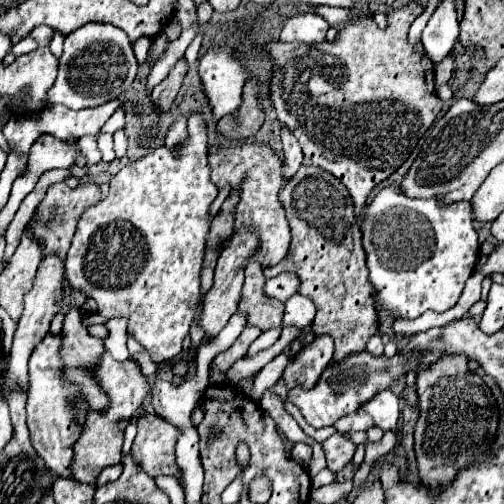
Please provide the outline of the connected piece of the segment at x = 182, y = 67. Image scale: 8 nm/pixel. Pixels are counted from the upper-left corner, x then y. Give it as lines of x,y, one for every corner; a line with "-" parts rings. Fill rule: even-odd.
182,57
182,59
170,69
170,73
166,75
166,79
160,81
160,83
154,87
154,91
152,91
152,101
154,101
156,105
160,105
160,111
162,111
162,113
168,113
168,111
170,111
172,101
174,101
176,95
178,95
178,89
180,89
180,85
182,85
182,79
184,79
186,71
188,71
188,63
186,63
186,59

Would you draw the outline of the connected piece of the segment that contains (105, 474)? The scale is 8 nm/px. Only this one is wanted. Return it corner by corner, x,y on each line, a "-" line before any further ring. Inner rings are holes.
112,465
112,467
106,467
102,473
100,473
100,479
98,479
98,485
106,485
108,481
116,481
118,477
122,475
122,465

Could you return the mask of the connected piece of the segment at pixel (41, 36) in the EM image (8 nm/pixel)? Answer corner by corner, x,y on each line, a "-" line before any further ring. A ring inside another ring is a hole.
40,25
40,27
36,27
36,31
32,31
32,39
36,39
38,41
38,45
42,47
42,45
50,45
50,41
52,41
52,29
50,27
46,27
46,25

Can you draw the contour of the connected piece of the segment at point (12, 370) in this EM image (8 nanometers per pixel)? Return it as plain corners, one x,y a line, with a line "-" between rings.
50,253
40,261
36,277
32,281
32,289
24,295
24,311
16,323
12,353
8,357
8,379
4,391
8,391
8,387
18,387
18,385
28,389
28,355
32,355
32,347
36,347
36,339
40,339
40,335
48,331
50,321
60,311
62,287
64,287
64,261
58,257
58,253

